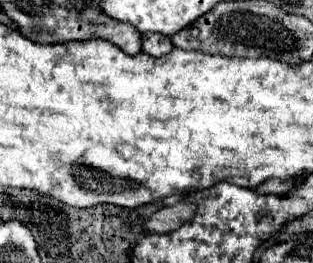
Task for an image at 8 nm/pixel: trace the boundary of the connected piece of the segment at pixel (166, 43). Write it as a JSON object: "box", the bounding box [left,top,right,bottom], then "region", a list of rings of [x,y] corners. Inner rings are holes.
{"box":[142,33,174,57],"region":[[[144,33],[142,35],[142,53],[148,53],[152,57],[162,57],[174,49],[170,37],[160,33]]]}

